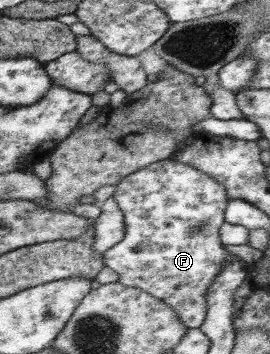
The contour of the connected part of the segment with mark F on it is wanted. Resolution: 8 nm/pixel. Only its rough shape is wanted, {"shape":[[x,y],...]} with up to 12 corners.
{"shape":[[173,157],[112,196],[119,282],[208,315],[228,188]]}

